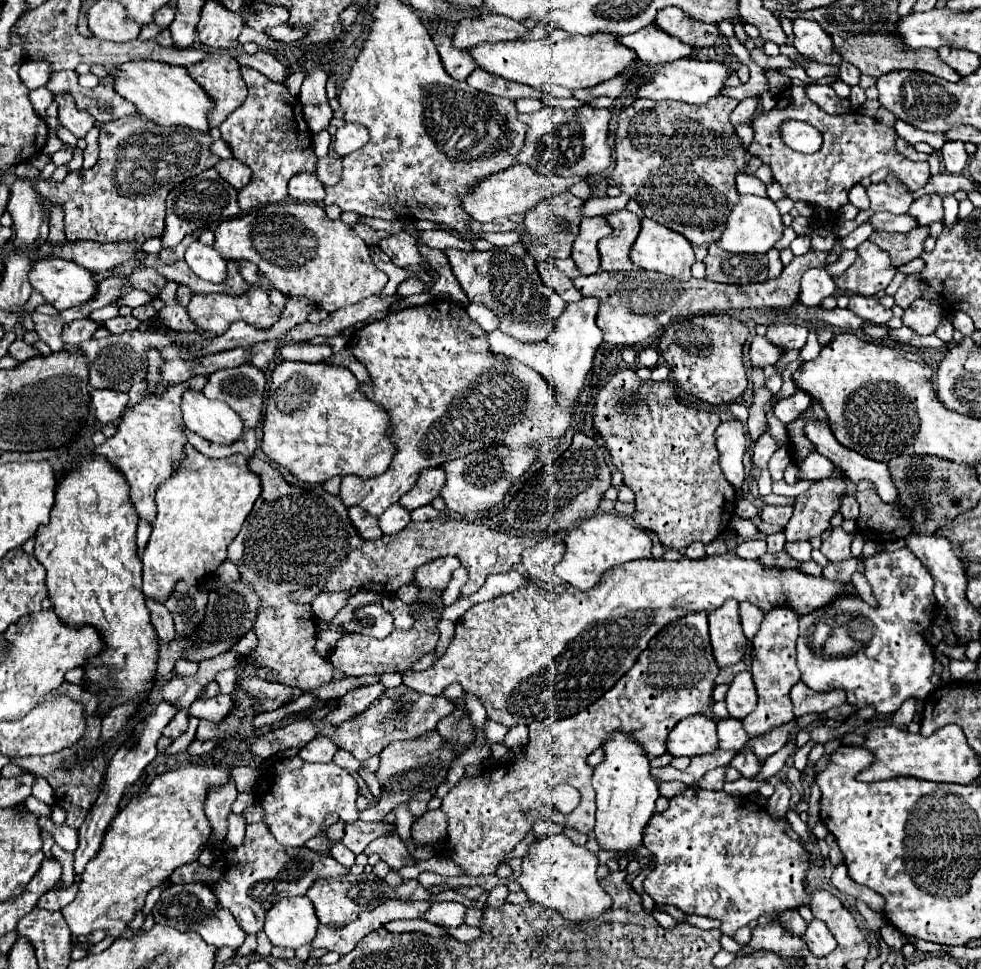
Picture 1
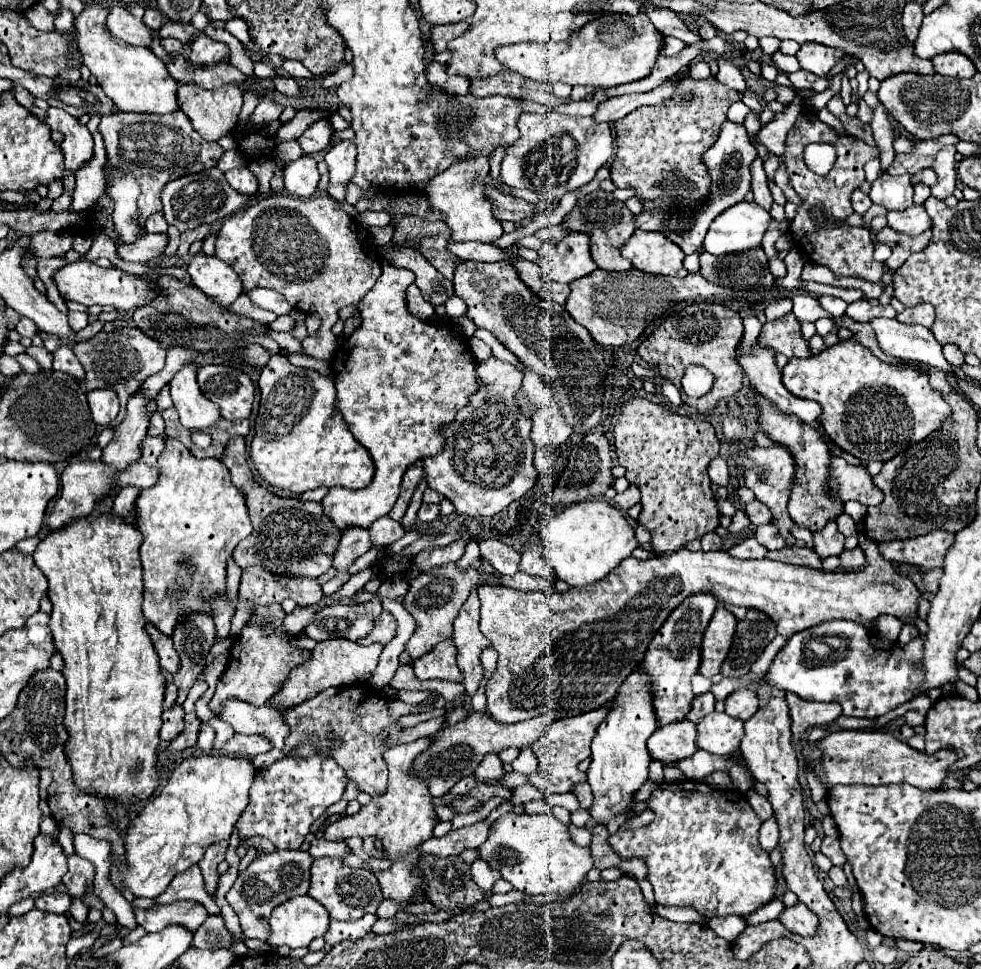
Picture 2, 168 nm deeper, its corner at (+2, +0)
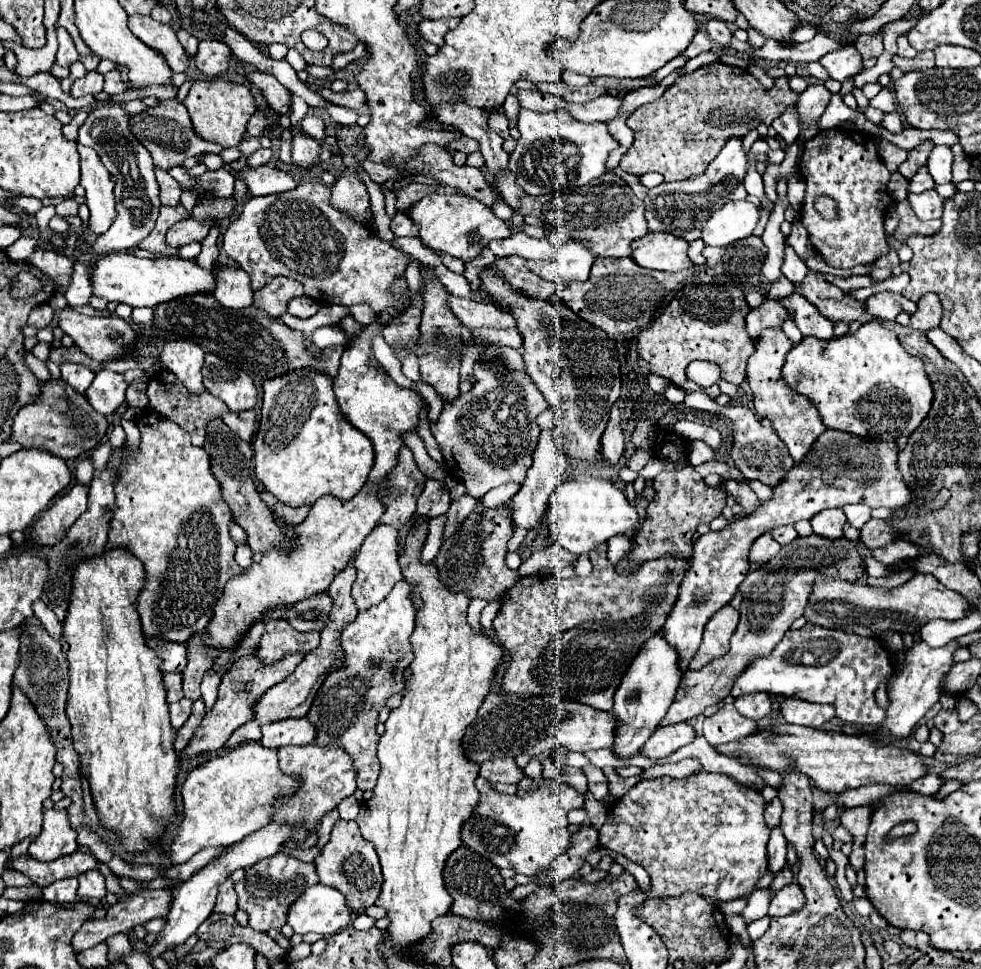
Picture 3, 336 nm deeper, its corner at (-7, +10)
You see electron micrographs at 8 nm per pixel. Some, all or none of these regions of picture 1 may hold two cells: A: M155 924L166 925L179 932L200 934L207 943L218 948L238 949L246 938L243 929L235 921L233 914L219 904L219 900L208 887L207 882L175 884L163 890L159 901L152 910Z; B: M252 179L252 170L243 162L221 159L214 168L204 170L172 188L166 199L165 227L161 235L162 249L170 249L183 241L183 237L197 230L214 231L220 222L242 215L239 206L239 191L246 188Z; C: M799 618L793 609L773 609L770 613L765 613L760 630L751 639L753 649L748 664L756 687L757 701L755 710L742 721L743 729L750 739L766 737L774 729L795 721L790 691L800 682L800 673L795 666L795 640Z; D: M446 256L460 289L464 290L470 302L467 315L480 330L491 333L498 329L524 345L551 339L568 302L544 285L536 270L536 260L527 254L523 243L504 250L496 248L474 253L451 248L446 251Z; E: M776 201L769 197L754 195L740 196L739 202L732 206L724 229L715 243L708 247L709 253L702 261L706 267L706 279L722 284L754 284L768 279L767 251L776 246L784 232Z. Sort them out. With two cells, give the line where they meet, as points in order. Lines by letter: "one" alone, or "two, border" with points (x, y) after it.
A: one
B: two, border (215, 167), (214, 169), (220, 176), (238, 191)
C: one
D: two, border (470, 303), (479, 303), (488, 308), (498, 319), (498, 328)
E: two, border (715, 242), (727, 252), (766, 253)

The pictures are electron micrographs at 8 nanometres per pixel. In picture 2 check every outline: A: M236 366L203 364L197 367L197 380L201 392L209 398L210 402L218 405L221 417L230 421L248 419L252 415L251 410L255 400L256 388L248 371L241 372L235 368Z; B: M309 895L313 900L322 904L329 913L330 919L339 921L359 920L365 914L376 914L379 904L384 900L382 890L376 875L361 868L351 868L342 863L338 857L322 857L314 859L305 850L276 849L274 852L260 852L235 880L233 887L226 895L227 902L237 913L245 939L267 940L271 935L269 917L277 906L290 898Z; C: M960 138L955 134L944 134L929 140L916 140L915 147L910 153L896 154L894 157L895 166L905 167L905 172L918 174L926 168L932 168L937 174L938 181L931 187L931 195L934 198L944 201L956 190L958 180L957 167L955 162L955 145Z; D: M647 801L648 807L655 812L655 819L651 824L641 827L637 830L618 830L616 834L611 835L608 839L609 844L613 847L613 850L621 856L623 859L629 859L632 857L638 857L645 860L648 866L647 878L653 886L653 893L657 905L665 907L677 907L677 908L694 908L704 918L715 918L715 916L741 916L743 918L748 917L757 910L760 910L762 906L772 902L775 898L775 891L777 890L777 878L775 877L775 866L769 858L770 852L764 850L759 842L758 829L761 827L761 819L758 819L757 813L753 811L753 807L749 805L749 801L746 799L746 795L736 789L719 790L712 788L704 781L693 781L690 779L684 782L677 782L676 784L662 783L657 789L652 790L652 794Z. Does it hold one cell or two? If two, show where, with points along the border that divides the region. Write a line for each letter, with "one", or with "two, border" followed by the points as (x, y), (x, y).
A: one
B: two, border (314, 859), (309, 868), (308, 894)
C: two, border (954, 146), (951, 144), (945, 145), (933, 159), (932, 167)
D: one

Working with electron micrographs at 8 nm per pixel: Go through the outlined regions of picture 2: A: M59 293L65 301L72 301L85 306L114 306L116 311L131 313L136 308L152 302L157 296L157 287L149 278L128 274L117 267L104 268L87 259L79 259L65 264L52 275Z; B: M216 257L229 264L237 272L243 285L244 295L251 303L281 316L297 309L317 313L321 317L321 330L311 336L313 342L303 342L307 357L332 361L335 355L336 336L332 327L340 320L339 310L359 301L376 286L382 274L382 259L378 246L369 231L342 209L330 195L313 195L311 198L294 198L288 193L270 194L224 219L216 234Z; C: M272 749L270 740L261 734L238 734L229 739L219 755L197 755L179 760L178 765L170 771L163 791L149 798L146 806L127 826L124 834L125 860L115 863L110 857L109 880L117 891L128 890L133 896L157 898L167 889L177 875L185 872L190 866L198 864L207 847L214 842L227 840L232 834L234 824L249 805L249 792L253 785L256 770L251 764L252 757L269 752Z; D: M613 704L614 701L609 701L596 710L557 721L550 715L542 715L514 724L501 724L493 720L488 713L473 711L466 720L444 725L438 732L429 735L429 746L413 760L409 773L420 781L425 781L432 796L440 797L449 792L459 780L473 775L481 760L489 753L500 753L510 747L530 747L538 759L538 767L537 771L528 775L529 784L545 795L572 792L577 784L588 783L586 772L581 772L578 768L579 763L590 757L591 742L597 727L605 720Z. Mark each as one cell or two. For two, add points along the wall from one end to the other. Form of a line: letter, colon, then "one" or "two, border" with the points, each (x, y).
A: one
B: two, border (244, 291), (256, 286), (274, 289), (294, 308)
C: two, border (222, 754), (236, 756), (250, 758)
D: two, border (554, 721), (542, 734), (530, 746)

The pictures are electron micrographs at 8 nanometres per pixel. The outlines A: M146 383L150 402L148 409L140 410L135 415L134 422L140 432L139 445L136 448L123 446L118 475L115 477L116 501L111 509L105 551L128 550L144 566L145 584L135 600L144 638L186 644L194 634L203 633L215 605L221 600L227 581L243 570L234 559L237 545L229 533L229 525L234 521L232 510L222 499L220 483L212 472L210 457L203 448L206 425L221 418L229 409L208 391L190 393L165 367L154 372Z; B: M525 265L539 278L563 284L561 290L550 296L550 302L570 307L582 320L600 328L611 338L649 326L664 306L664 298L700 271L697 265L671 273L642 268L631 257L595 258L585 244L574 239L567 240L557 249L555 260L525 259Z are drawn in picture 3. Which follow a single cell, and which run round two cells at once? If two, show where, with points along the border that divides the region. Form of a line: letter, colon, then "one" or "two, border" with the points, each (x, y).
A: two, border (147, 409), (158, 411), (173, 419), (189, 434), (190, 440), (194, 445), (202, 447)
B: two, border (595, 258), (590, 268), (590, 274), (584, 281), (573, 280), (563, 286)

